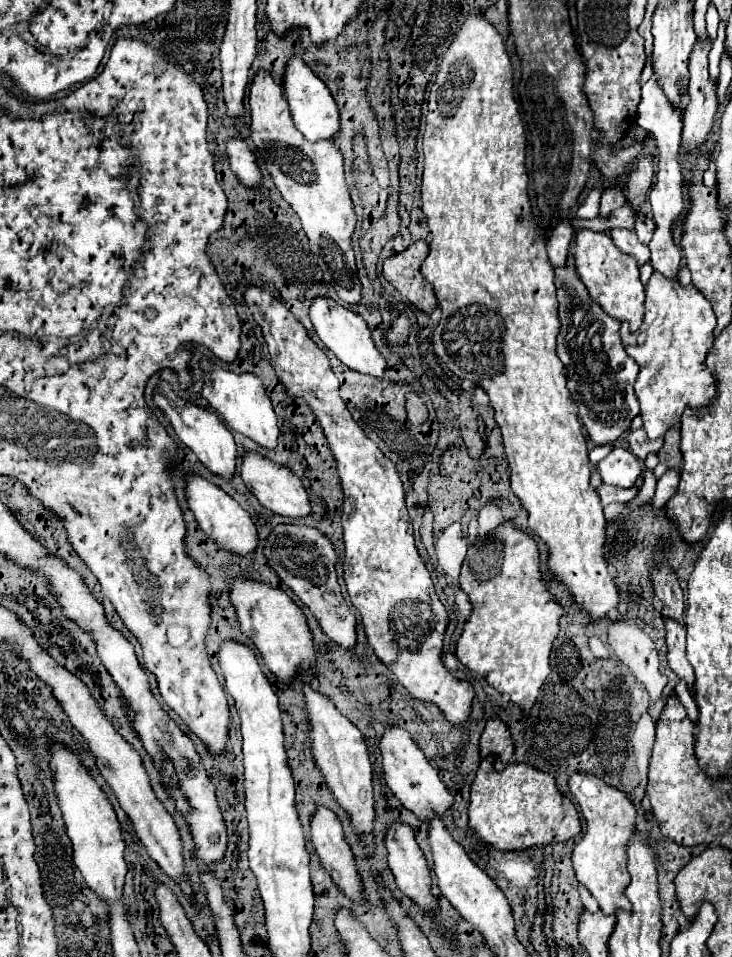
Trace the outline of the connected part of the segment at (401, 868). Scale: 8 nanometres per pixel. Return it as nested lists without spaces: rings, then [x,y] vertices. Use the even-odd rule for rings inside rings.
[[[392,822],[388,826],[384,846],[388,848],[388,866],[400,892],[410,896],[424,910],[434,910],[436,898],[430,894],[430,872],[426,858],[414,840],[412,828],[404,822]]]

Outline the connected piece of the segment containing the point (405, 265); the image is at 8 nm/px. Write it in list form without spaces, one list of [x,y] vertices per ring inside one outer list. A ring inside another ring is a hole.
[[[424,240],[414,242],[404,252],[398,252],[384,260],[382,276],[398,290],[404,298],[408,298],[416,308],[426,314],[438,306],[432,286],[420,276],[420,264],[428,256],[428,244]],[[388,264],[388,266],[386,266]]]

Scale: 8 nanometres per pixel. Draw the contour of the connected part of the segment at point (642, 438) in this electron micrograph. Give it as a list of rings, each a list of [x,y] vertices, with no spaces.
[[[638,428],[638,430],[630,432],[628,444],[630,444],[630,452],[634,452],[640,460],[646,460],[648,454],[656,454],[662,448],[662,438],[660,440],[648,440],[646,432],[642,428]]]

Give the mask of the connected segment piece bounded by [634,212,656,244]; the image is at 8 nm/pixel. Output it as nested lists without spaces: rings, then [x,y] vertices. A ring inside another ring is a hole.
[[[640,212],[638,214],[638,220],[636,220],[636,234],[638,234],[638,238],[644,242],[644,244],[648,244],[650,240],[652,240],[652,234],[654,234],[654,222],[652,220],[644,220],[644,214]]]

